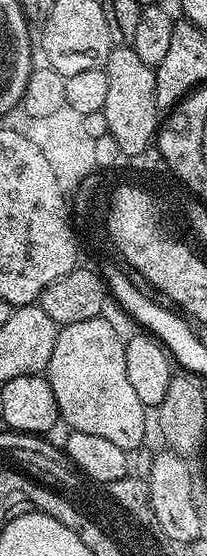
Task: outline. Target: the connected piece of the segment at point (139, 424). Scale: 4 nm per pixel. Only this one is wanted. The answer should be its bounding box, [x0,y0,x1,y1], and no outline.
[45,319,148,450]

